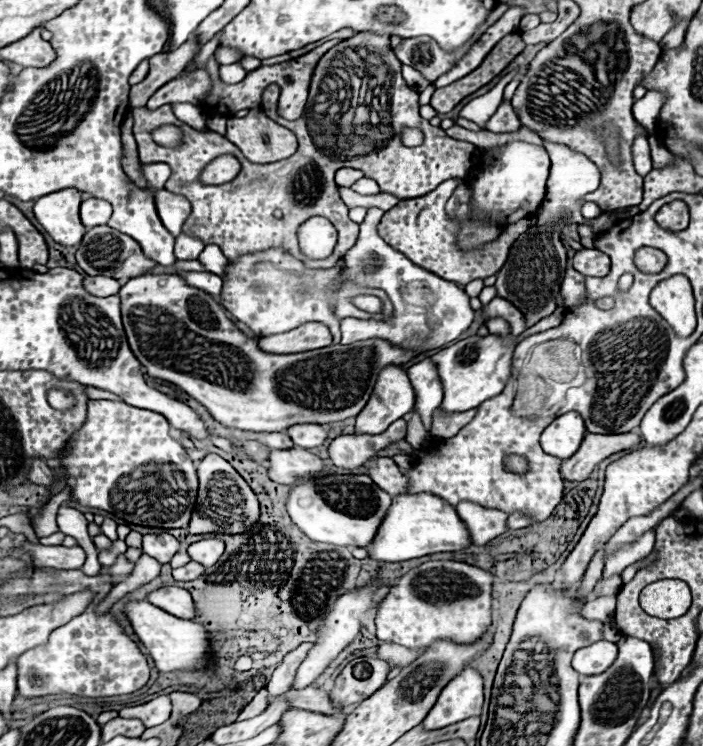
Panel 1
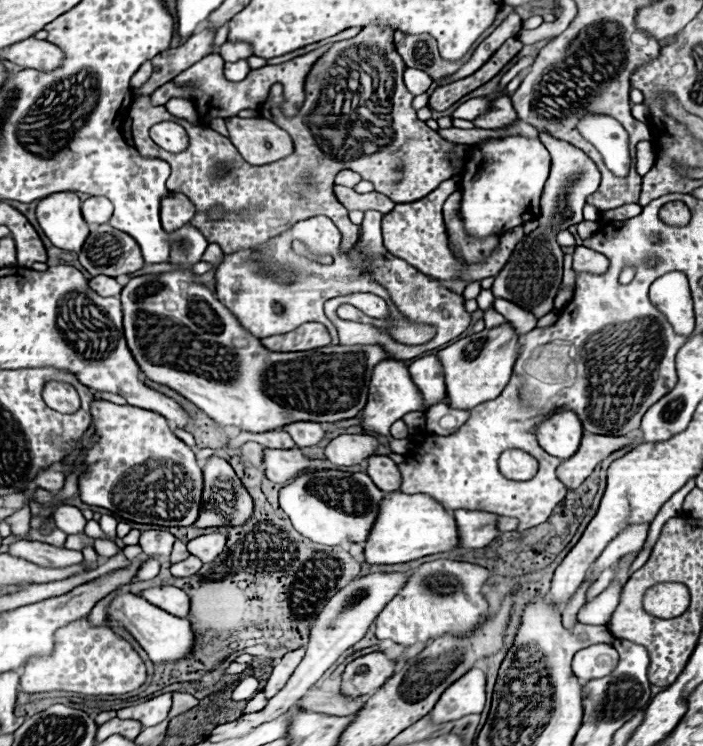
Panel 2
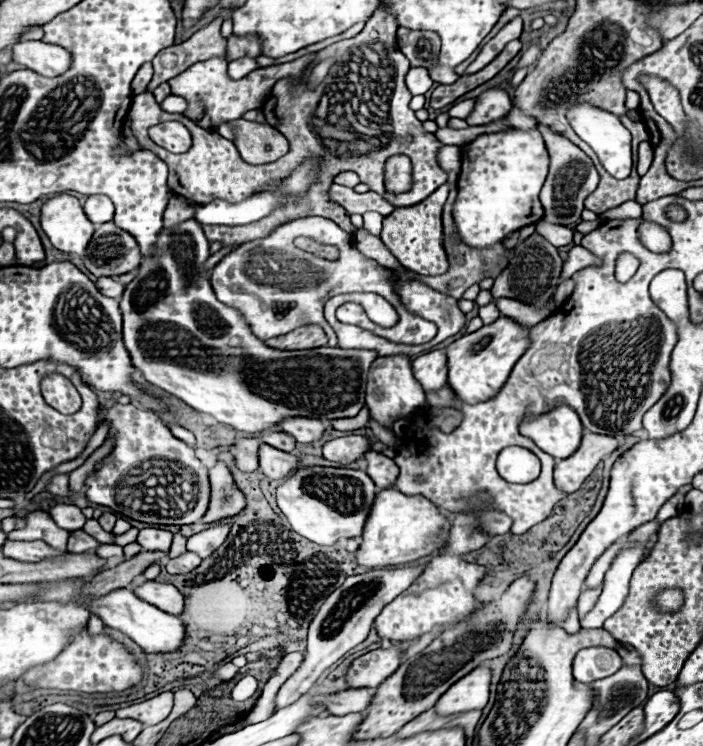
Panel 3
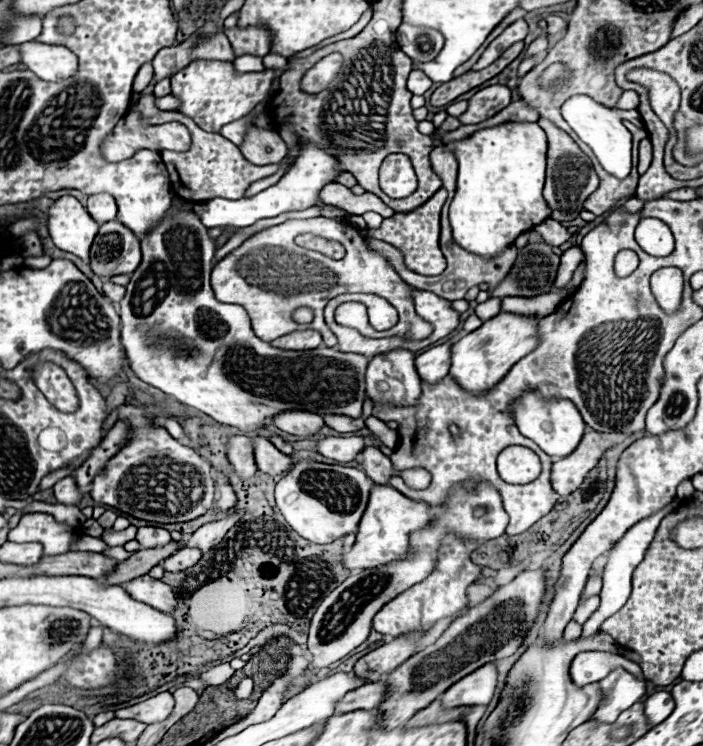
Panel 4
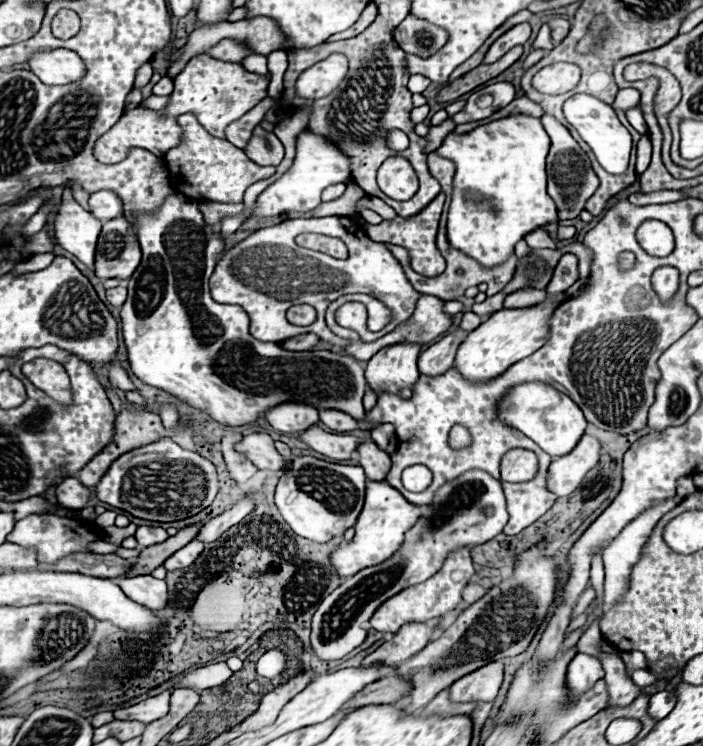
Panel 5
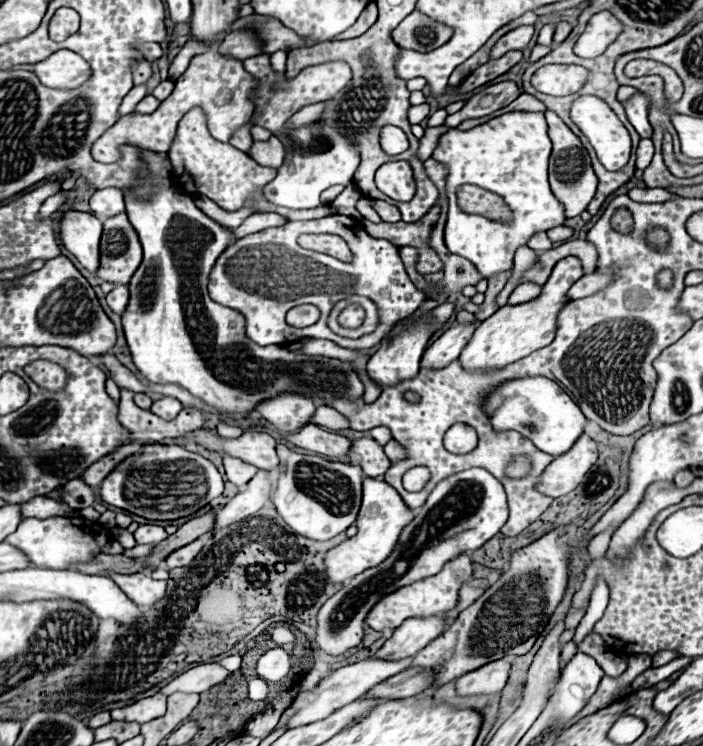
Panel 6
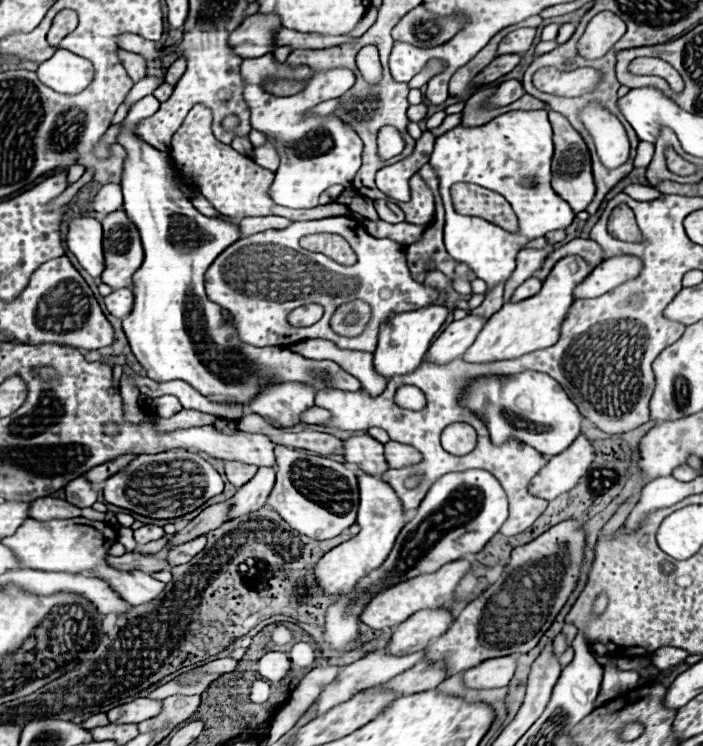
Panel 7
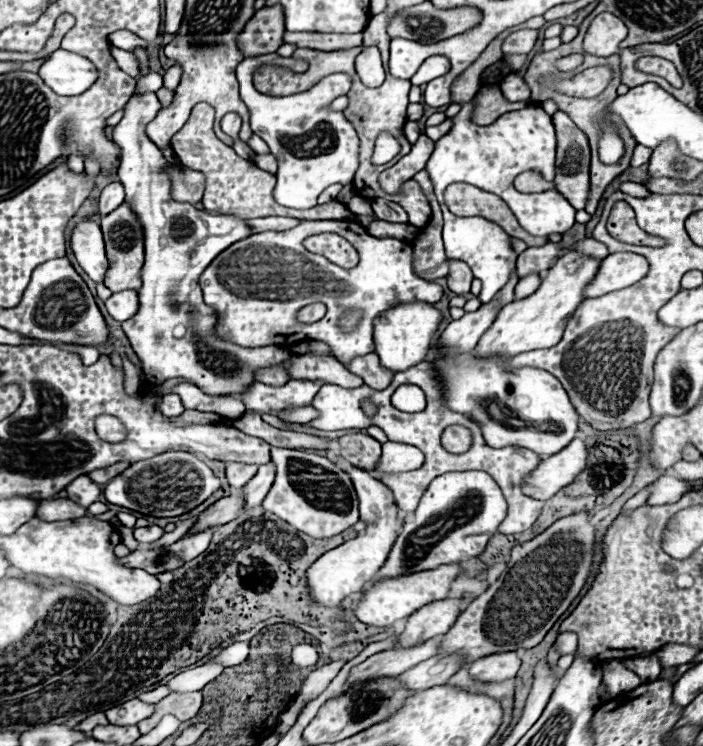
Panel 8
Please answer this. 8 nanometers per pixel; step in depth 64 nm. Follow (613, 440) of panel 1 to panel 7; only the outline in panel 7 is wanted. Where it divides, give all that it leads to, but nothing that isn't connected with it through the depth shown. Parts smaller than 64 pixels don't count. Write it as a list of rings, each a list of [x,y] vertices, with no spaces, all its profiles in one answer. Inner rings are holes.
[[[578,436],[574,444],[566,448],[566,452],[552,456],[548,464],[538,472],[538,476],[530,480],[528,492],[544,500],[554,500],[562,492],[568,492],[570,488],[574,488],[574,484],[578,484],[578,480],[588,472],[592,460],[592,444],[584,436]]]

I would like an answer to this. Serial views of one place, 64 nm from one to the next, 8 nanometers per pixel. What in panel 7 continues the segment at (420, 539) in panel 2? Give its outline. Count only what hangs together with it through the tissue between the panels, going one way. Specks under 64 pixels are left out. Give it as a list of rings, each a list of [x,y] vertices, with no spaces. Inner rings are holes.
[[[356,470],[356,478],[360,484],[358,486],[360,490],[358,524],[362,530],[348,542],[342,542],[334,550],[326,552],[322,560],[318,560],[318,564],[314,566],[314,576],[318,586],[332,600],[336,600],[340,592],[350,592],[350,588],[354,588],[354,584],[358,584],[362,576],[368,576],[374,568],[380,568],[382,562],[388,558],[400,528],[404,528],[404,510],[396,492],[380,478],[364,474],[362,470]]]

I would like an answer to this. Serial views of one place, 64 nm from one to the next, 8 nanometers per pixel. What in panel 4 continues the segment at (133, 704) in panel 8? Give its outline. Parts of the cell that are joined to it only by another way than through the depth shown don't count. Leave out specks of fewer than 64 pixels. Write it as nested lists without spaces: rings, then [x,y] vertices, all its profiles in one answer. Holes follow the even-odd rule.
[[[162,692],[154,698],[148,698],[140,704],[134,704],[134,706],[128,706],[128,708],[122,708],[122,710],[116,710],[116,718],[122,718],[122,720],[138,720],[138,722],[144,722],[144,724],[154,724],[154,722],[162,722],[170,716],[174,708],[174,698],[170,692]]]

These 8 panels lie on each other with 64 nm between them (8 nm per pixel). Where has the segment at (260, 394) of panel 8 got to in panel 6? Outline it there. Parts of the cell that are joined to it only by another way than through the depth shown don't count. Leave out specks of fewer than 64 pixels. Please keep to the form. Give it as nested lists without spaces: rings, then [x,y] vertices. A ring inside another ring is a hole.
[[[282,392],[270,400],[264,400],[254,410],[278,430],[292,432],[308,424],[316,406],[308,396],[298,396],[298,392]]]

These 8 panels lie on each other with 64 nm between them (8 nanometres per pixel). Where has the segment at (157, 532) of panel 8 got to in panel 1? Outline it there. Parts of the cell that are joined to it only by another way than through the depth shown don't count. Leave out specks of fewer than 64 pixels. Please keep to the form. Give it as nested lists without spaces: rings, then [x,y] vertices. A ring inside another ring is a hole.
[[[144,534],[142,550],[144,554],[156,558],[160,564],[168,564],[170,558],[178,552],[180,542],[172,534]]]

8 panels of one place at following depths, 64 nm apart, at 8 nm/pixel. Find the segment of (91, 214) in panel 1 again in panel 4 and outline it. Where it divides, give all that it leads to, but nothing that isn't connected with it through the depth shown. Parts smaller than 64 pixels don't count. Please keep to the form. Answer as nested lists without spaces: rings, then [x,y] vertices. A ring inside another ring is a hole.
[[[94,194],[94,196],[90,196],[86,208],[88,208],[90,216],[92,216],[98,224],[110,222],[110,220],[114,220],[116,214],[118,214],[116,200],[114,200],[110,194]]]

